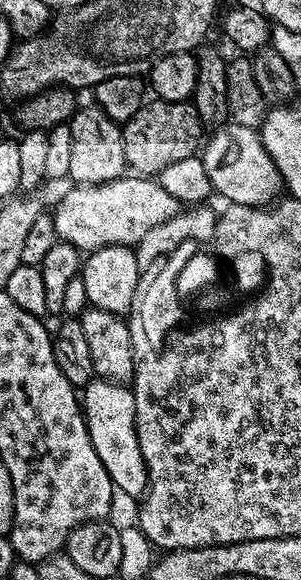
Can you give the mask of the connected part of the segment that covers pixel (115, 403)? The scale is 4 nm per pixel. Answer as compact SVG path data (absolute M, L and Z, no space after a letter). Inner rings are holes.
M92 380L88 386L82 387L81 409L93 448L97 456L101 456L101 464L105 464L105 472L109 472L116 491L120 495L128 494L135 500L142 499L147 493L147 465L137 440L134 393L117 382Z

